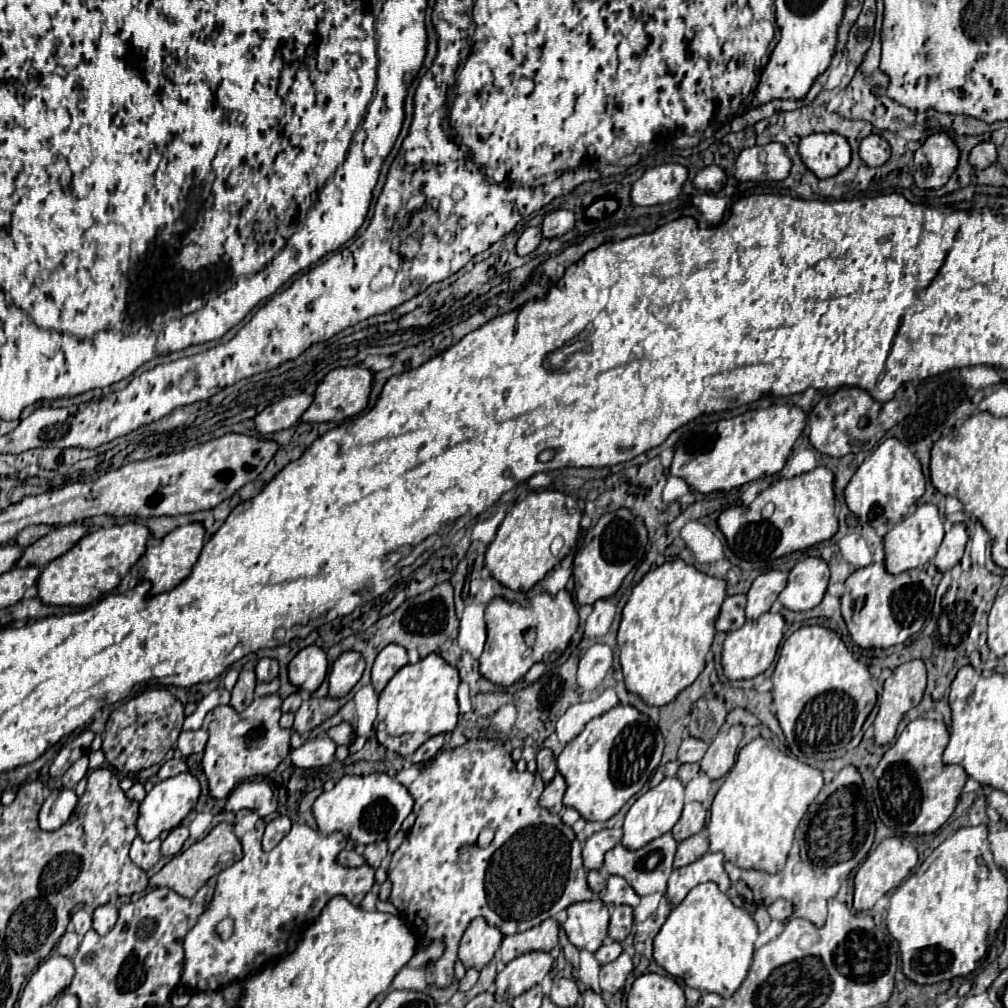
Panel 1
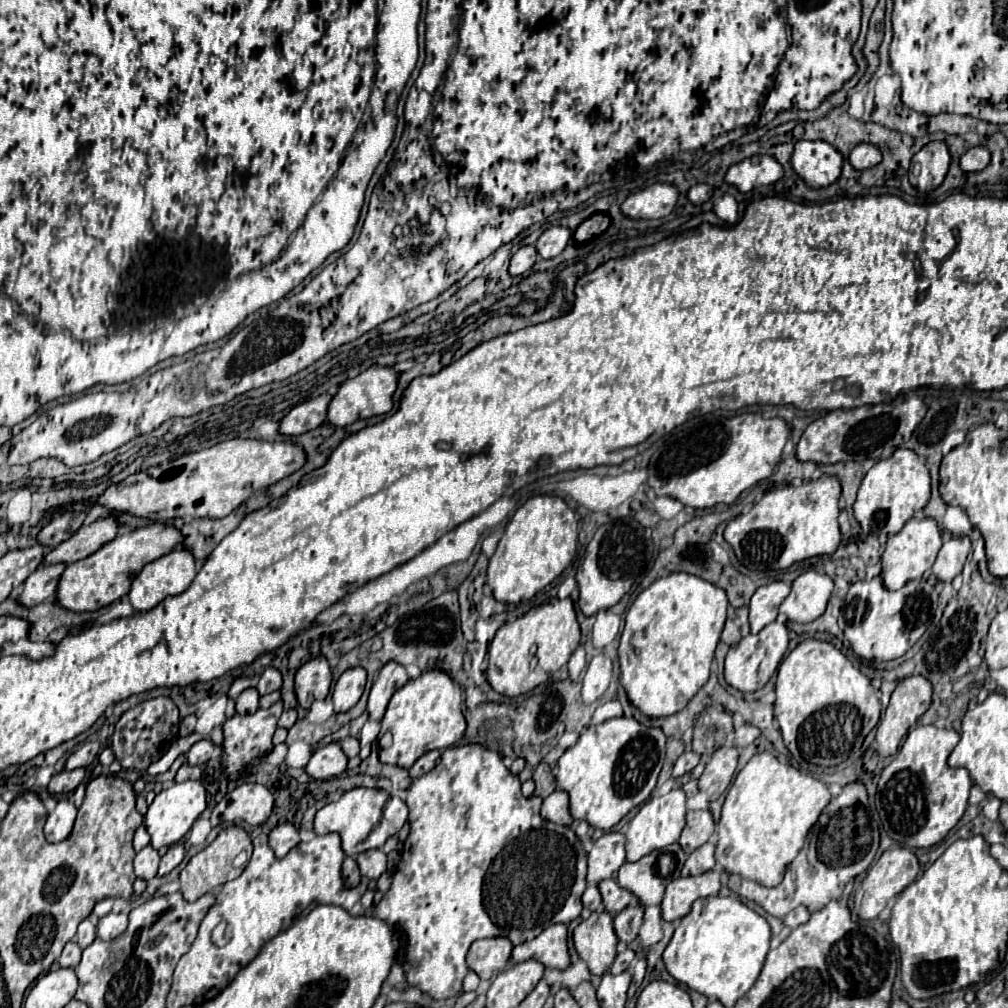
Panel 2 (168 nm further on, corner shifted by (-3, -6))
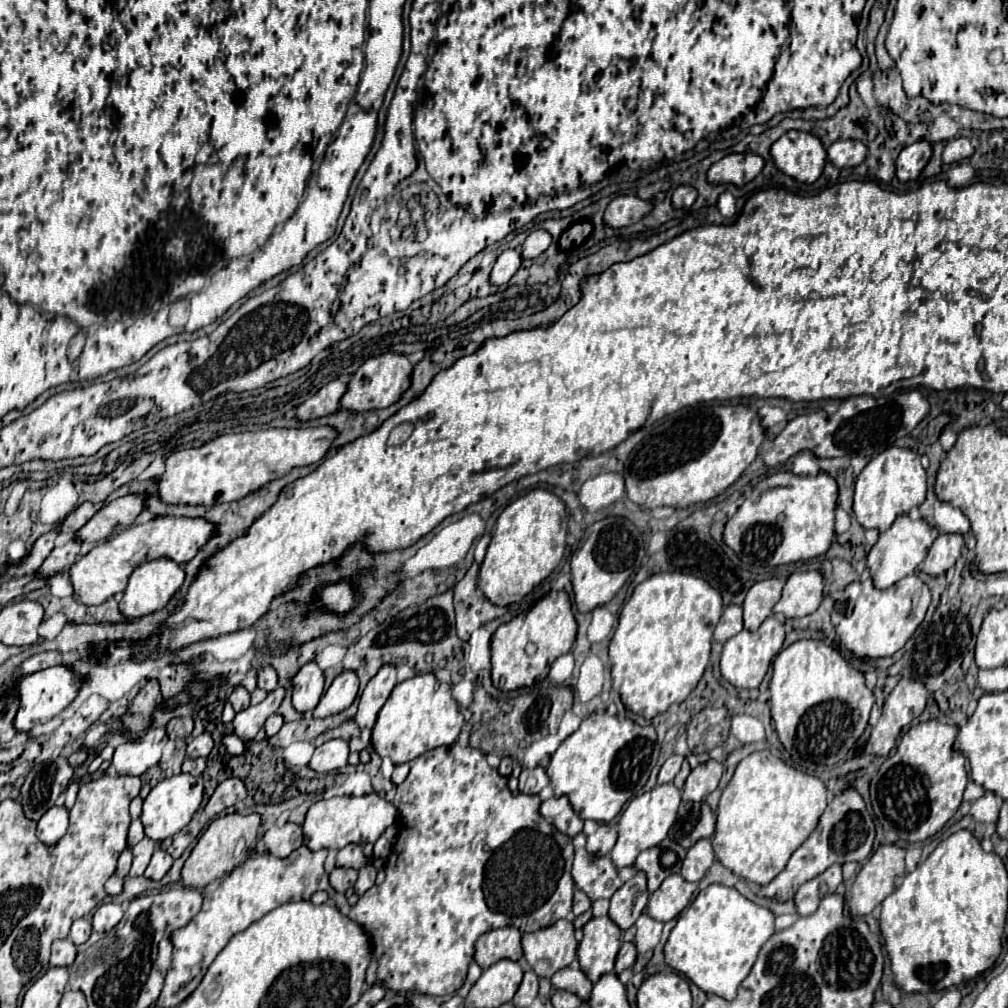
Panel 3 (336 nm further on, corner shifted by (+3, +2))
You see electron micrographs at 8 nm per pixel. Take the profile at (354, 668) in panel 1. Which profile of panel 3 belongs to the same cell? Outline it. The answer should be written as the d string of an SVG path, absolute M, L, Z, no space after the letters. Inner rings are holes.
M343 671L335 677L327 693L321 697L319 705L313 709L313 717L329 717L337 711L345 711L349 707L359 691L359 679L353 671Z

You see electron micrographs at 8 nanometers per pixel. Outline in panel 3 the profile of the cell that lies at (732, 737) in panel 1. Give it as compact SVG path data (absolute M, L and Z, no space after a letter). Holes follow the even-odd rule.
M707 761L691 771L683 787L683 801L705 801L709 793L713 793L719 785L723 773L723 765L717 761Z

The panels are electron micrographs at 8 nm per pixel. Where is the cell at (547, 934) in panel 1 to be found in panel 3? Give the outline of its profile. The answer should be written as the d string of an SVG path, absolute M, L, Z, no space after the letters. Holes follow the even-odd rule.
M559 919L555 925L523 935L523 953L529 967L539 977L551 977L577 959L577 939L573 923Z

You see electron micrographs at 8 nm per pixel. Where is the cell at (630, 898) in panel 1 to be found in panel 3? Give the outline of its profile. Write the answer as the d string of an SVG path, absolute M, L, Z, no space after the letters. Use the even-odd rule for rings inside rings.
M579 833L579 835L573 839L573 845L575 845L575 861L573 861L573 869L571 869L573 883L575 883L591 901L609 899L609 897L623 885L623 881L619 879L617 869L615 869L611 857L605 855L605 857L593 859L593 855L589 855L587 849L585 849L585 835L583 835L583 833Z

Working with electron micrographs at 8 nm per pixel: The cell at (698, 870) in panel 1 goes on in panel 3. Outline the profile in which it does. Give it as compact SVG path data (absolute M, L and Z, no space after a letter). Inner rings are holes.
M669 875L661 887L649 895L647 915L661 923L675 919L689 905L695 889L697 883L685 881L681 875Z

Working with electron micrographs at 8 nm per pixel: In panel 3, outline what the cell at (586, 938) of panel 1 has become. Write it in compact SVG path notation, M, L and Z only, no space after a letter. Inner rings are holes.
M605 915L593 917L583 927L583 939L579 943L579 963L581 971L589 977L591 983L597 983L601 975L613 971L615 957L621 947L621 929Z

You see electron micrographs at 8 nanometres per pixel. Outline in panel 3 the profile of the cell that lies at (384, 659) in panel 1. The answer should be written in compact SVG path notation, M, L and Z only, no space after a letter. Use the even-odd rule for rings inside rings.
M393 665L381 667L381 671L367 683L367 687L359 699L357 715L353 717L361 731L371 729L375 725L377 713L385 705L385 701L391 695L395 685L397 685L397 669Z

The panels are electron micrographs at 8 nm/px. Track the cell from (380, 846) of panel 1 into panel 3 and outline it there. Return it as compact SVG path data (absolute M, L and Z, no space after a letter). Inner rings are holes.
M347 845L343 849L337 851L337 857L335 857L335 867L353 867L353 869L361 869L365 863L373 863L377 869L383 867L383 861L377 859L367 859L363 855L363 849L359 845Z

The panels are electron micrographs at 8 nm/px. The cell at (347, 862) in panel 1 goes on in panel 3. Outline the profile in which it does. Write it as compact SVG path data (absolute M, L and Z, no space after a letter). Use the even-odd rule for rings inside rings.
M333 869L331 871L331 887L335 891L341 891L345 893L349 887L353 887L353 883L357 881L357 871L355 869Z

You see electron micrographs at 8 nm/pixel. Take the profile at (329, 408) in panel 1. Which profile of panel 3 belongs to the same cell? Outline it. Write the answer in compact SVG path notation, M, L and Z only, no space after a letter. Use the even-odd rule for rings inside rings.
M385 353L379 357L371 357L365 361L359 371L353 375L349 381L347 393L341 399L341 407L349 411L373 411L373 409L385 409L401 399L401 395L409 389L411 385L411 373L413 373L413 363L401 355L401 353Z

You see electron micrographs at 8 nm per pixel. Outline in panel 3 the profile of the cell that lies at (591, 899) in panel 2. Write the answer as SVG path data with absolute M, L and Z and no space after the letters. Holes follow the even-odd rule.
M575 889L575 899L573 899L573 913L575 913L575 917L583 915L589 907L591 907L589 897L581 889Z

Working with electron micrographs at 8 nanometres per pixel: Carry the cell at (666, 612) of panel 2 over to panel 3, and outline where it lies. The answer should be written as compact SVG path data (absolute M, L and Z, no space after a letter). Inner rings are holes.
M657 573L635 587L631 599L625 603L619 615L619 625L609 643L613 689L621 695L621 701L629 711L651 721L655 715L665 713L673 703L687 699L687 695L697 687L709 663L713 629L719 623L721 611L721 595L709 587L707 581L695 575Z

